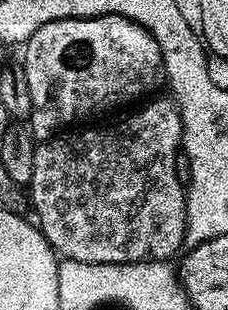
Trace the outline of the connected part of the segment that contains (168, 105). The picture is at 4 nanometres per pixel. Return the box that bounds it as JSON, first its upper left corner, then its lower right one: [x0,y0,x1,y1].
[30,98,186,264]

